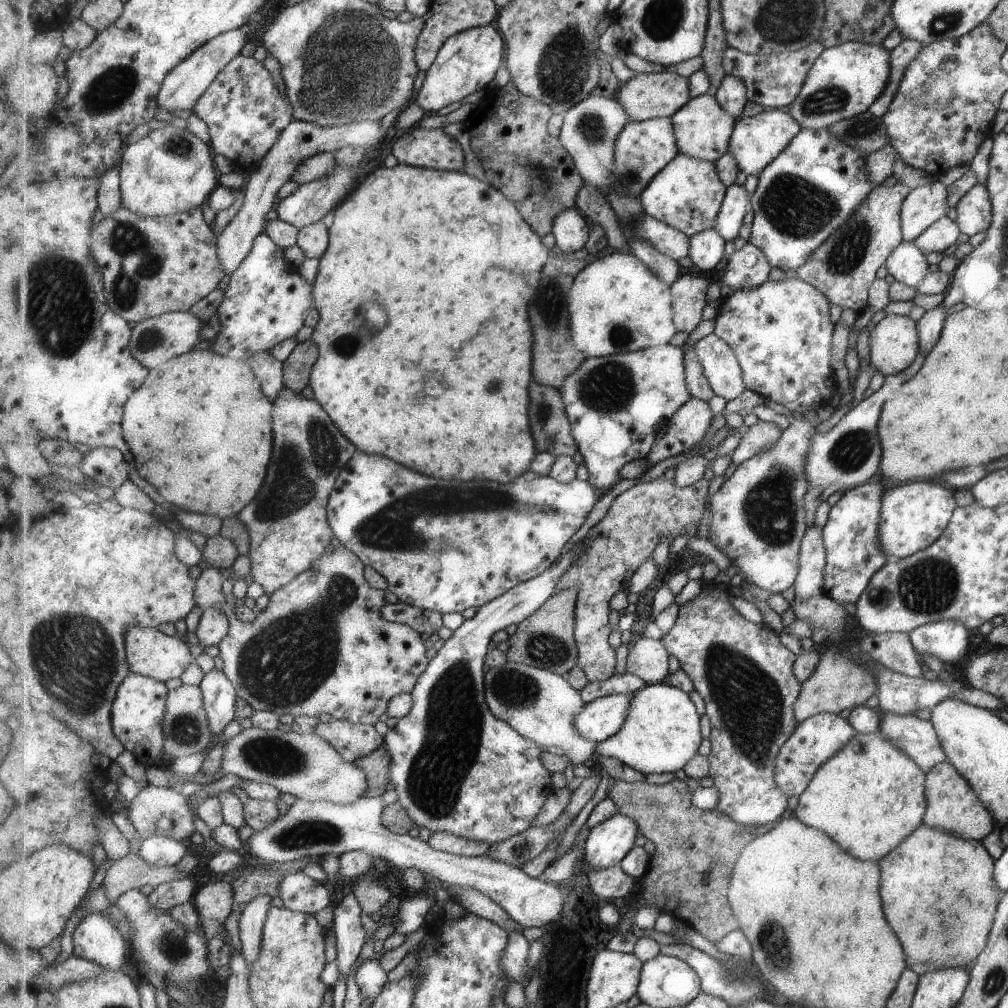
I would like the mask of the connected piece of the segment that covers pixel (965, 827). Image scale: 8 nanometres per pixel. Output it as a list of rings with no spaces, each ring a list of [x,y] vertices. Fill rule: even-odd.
[[[947,760],[937,763],[927,771],[926,814],[923,815],[923,824],[976,841],[981,841],[993,830],[991,812],[982,804],[981,798],[967,784],[954,765]]]

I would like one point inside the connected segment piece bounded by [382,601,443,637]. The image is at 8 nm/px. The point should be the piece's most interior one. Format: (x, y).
(426, 621)

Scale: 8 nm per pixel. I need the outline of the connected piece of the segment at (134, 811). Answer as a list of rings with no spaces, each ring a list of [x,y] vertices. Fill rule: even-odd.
[[[150,784],[142,788],[133,799],[128,808],[128,820],[142,840],[149,838],[149,836],[160,835],[188,841],[193,833],[203,829],[198,820],[198,815],[187,804],[187,798],[181,793],[180,789],[155,787]]]

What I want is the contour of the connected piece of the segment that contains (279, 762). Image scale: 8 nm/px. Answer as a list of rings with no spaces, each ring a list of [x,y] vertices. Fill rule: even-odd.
[[[253,726],[245,728],[226,744],[222,768],[241,779],[268,783],[281,793],[307,801],[355,804],[370,792],[367,774],[354,763],[343,760],[343,756],[327,740],[321,739],[313,731],[297,734]]]

